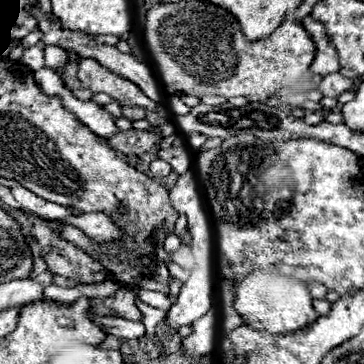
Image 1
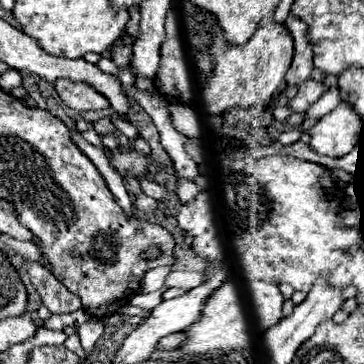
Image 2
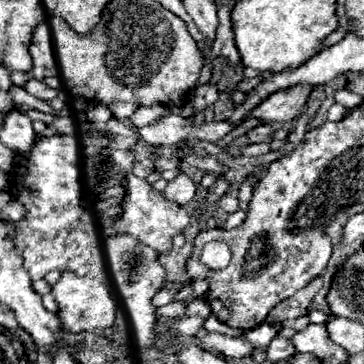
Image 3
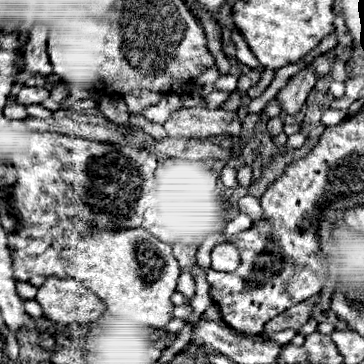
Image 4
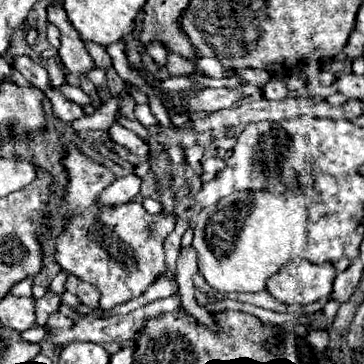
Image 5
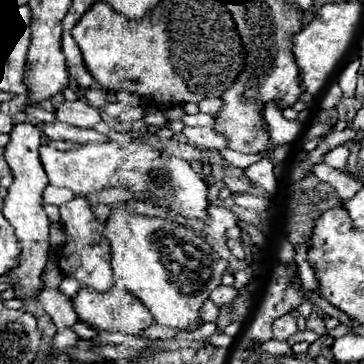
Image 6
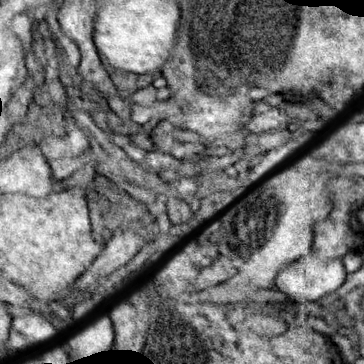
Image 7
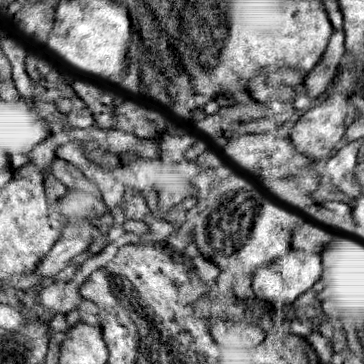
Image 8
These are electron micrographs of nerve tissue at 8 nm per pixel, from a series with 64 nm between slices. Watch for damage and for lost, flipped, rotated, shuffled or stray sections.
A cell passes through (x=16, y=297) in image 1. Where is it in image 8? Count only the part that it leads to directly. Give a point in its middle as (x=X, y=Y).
(x=4, y=316)

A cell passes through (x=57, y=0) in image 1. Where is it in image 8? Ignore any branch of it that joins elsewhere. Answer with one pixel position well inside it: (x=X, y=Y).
(x=86, y=54)

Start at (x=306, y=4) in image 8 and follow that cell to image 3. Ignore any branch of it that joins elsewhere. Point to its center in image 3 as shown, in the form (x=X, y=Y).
(x=139, y=53)

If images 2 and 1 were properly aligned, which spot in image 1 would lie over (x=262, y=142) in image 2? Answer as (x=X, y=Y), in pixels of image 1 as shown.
(x=291, y=120)

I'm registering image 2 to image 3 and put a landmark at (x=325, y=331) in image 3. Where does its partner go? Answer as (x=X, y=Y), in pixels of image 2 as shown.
(x=34, y=327)

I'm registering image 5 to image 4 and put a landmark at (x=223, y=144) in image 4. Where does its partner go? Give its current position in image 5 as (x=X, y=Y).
(x=169, y=124)

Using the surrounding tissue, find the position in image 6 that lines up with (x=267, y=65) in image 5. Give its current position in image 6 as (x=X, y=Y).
(x=169, y=104)

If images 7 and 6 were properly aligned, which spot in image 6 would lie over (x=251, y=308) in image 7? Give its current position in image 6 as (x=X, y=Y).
(x=174, y=345)

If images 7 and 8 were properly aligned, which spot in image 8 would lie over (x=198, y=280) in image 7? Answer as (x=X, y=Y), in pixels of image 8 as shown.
(x=179, y=297)

